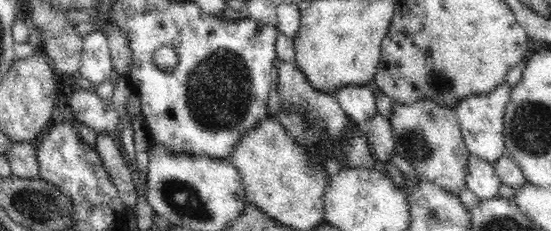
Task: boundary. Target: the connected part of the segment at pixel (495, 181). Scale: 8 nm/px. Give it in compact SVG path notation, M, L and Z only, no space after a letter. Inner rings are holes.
M470 155L468 158L469 173L466 174L467 189L470 189L481 200L492 200L498 197L498 188L502 186L494 171L494 164Z

